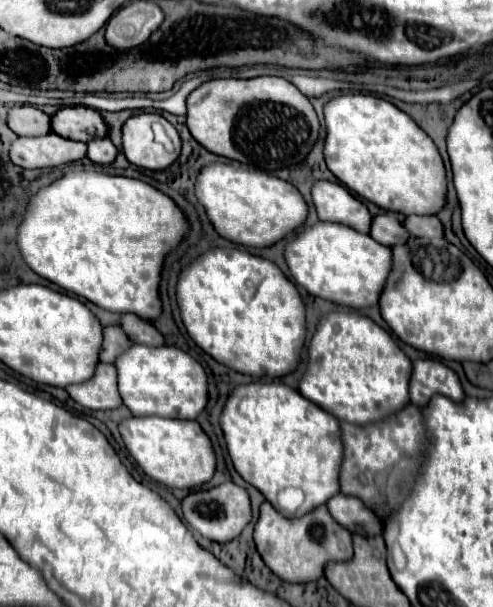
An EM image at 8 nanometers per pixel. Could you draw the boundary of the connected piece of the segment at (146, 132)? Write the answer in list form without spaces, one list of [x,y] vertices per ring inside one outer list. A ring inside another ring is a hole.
[[[139,113],[129,117],[123,123],[121,129],[121,143],[123,143],[123,153],[127,157],[129,163],[143,167],[143,169],[165,169],[167,165],[171,165],[177,157],[179,157],[179,149],[181,149],[181,139],[175,131],[175,127],[165,121],[161,115],[157,113]],[[153,123],[161,123],[165,133],[169,135],[169,139],[175,145],[175,151],[167,151],[161,143],[155,141],[153,137]]]

